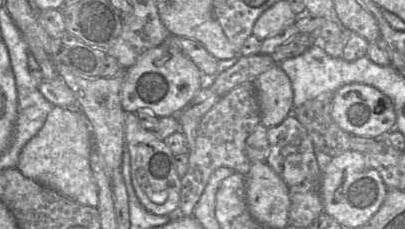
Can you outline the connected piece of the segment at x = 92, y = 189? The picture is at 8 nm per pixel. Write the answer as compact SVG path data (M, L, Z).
M54 106L40 131L22 148L16 169L76 203L96 207L99 196L90 165L91 148L91 126L80 109Z

